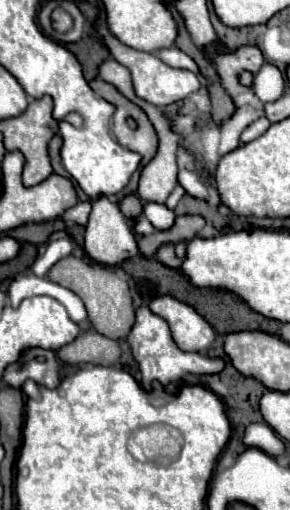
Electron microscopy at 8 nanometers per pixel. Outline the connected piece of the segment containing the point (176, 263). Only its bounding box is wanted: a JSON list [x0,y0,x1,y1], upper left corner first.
[155,245,185,271]

